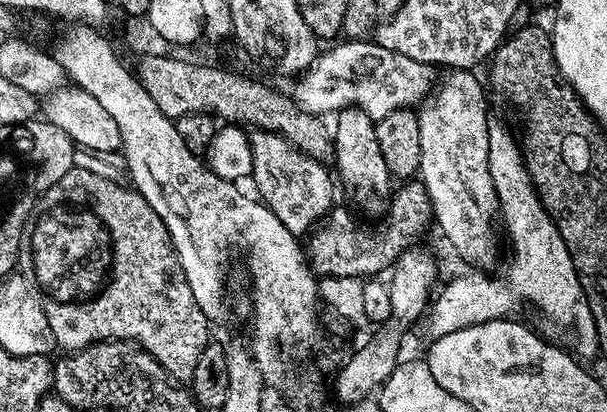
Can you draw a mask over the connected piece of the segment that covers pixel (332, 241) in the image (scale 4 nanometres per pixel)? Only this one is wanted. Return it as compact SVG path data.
M419 179L404 182L391 197L385 217L387 227L381 231L361 225L357 227L352 215L344 211L340 205L332 206L324 221L317 223L305 239L305 252L312 272L322 277L368 277L380 276L390 270L396 260L403 255L432 224L433 211L428 199L426 187Z

